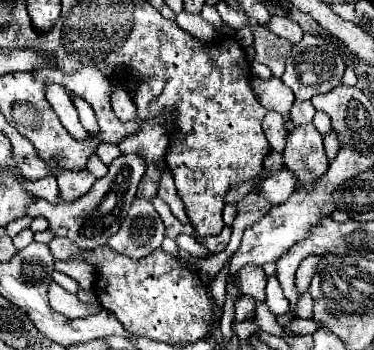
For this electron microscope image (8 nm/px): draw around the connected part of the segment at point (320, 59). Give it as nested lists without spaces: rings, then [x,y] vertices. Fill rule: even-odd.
[[[305,33],[303,39],[297,45],[293,45],[291,57],[287,61],[287,67],[285,67],[285,73],[283,73],[281,81],[295,93],[295,99],[307,101],[313,95],[327,93],[333,87],[337,87],[341,83],[343,71],[345,71],[345,63],[343,63],[341,55],[339,55],[339,51],[331,49],[325,39]]]

